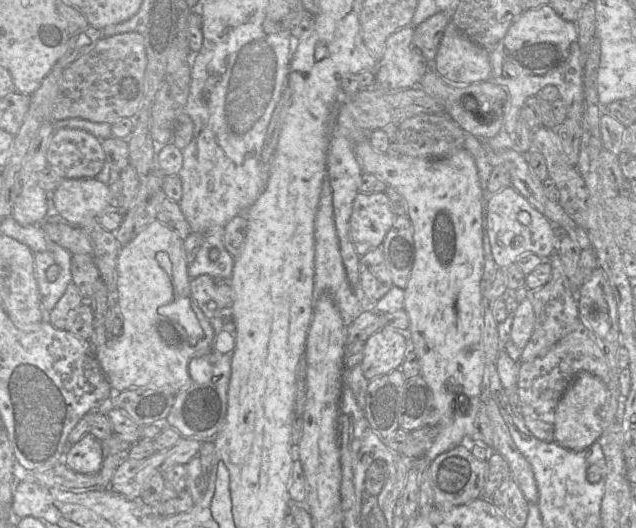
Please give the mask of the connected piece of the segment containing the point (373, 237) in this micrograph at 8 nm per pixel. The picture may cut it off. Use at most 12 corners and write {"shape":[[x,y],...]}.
{"shape":[[385,192],[356,195],[350,237],[360,257],[396,217]]}

